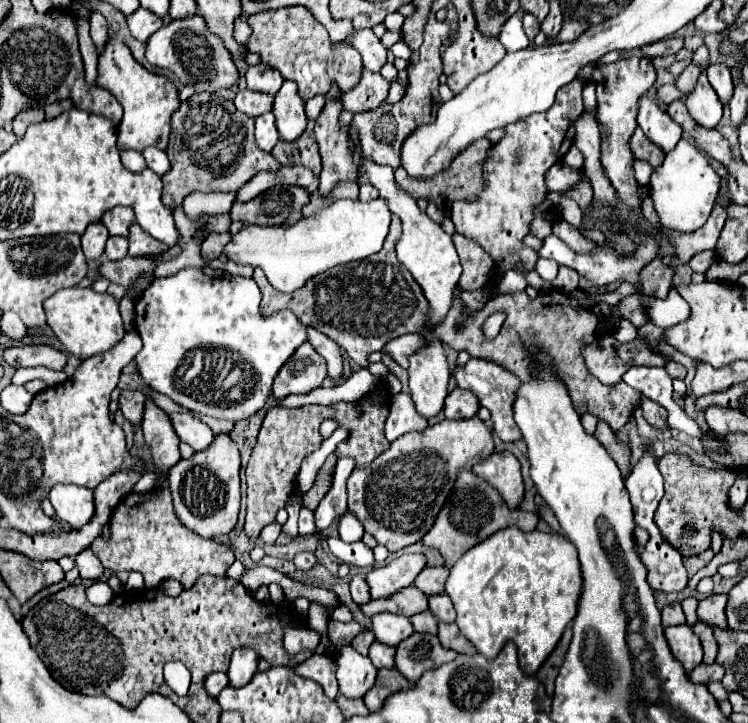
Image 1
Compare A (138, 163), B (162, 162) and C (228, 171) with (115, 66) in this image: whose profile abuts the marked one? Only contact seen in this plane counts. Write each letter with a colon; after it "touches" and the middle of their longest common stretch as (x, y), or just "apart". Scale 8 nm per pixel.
A: touches (131, 149)
B: touches (155, 147)
C: touches (170, 126)

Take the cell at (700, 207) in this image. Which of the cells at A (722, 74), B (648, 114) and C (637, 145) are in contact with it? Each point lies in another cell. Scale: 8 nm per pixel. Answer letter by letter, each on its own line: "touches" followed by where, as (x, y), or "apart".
A: apart
B: touches (674, 147)
C: touches (662, 163)

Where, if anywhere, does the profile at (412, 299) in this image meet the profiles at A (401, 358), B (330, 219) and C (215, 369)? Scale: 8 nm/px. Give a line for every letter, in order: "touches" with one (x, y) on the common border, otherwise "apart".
A: touches (399, 336)
B: touches (324, 271)
C: touches (261, 301)

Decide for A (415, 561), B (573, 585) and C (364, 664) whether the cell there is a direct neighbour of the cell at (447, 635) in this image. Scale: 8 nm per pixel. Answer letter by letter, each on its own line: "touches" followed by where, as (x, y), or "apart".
A: apart
B: touches (466, 637)
C: apart

